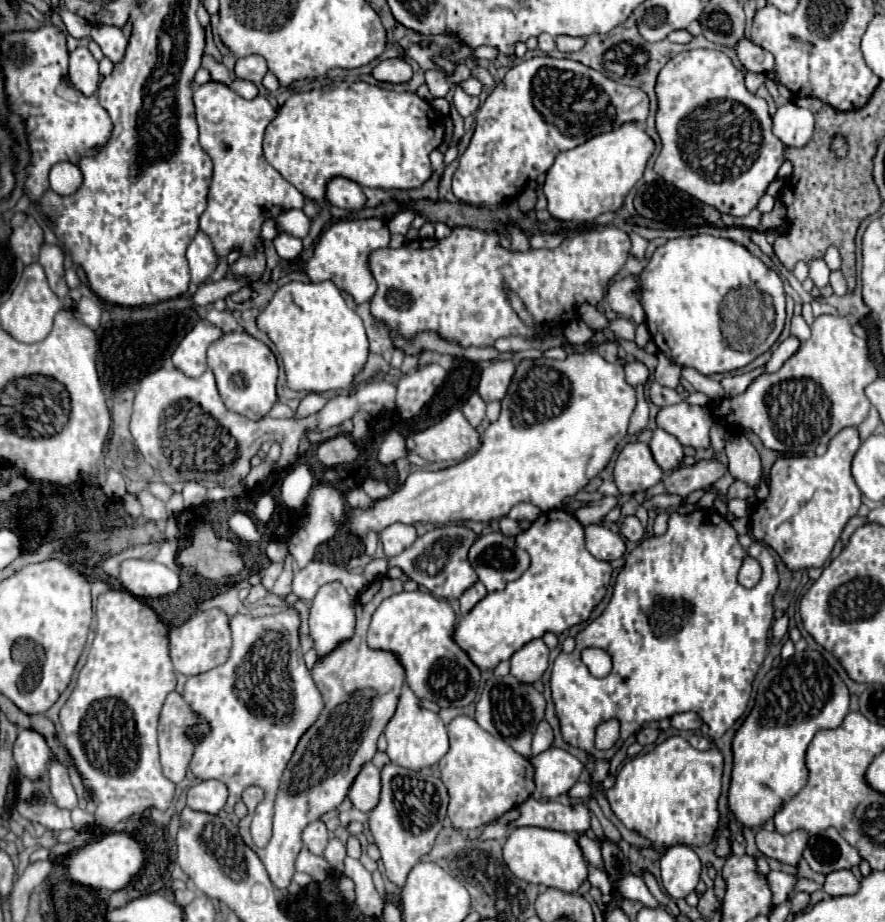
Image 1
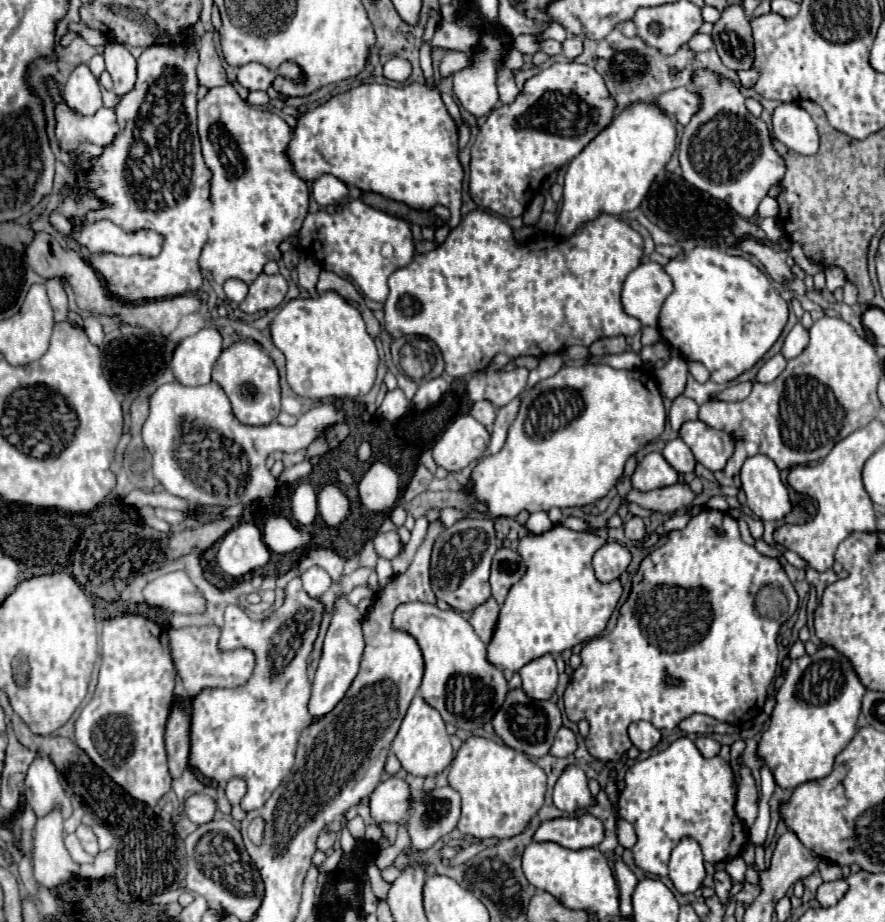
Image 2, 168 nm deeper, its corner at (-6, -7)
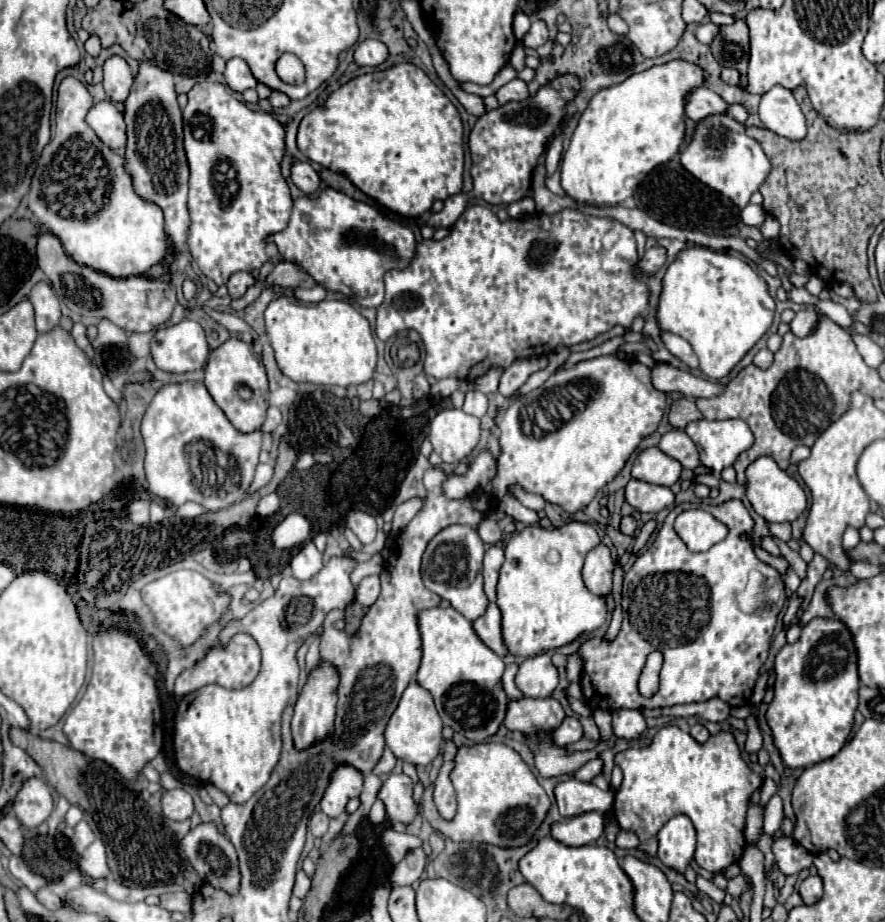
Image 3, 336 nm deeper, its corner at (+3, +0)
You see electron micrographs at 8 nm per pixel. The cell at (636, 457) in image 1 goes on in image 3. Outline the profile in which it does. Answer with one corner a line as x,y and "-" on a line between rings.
649,447
635,459
631,475
645,483
671,487
673,483
679,481
681,469
683,467
677,459
665,455
659,447

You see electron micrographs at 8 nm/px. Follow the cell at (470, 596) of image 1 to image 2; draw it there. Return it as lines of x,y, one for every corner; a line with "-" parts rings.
488,598
486,602
482,602
480,606
476,606
470,614
470,624
474,626
476,634
482,638
482,642
488,642
492,638
492,630
498,618
498,602
494,598

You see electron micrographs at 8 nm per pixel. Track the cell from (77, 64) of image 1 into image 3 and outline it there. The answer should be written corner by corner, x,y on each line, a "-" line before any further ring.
73,77
63,79
57,97
55,137
43,149
35,173
31,177
31,187
27,193
29,209
39,219
41,225
45,225
55,237
61,239
65,253
79,265
87,265
99,273
117,279
145,275
149,273
151,267
163,263
163,259
171,251
163,227
165,225
163,211
155,203
145,201
135,191
133,177
125,169
125,159
117,155
113,149
109,149
105,143
101,143
99,137
95,137
95,131
85,121
85,115
89,113
91,107
93,99
87,87

